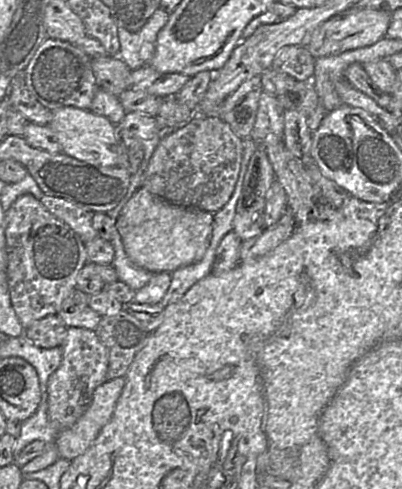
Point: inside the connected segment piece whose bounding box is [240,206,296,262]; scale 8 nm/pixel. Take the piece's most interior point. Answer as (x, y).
(270, 237)

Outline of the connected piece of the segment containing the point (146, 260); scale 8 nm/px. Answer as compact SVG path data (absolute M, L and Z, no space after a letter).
M141 187L122 208L115 225L134 264L151 273L172 273L203 258L210 243L212 223L212 213L172 204Z

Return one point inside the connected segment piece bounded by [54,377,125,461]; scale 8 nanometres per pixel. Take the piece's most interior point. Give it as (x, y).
(70, 443)

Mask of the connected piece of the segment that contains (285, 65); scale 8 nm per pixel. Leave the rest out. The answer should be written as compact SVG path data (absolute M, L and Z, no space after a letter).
M290 45L282 48L275 56L271 68L285 73L297 81L312 79L316 59L305 46Z

